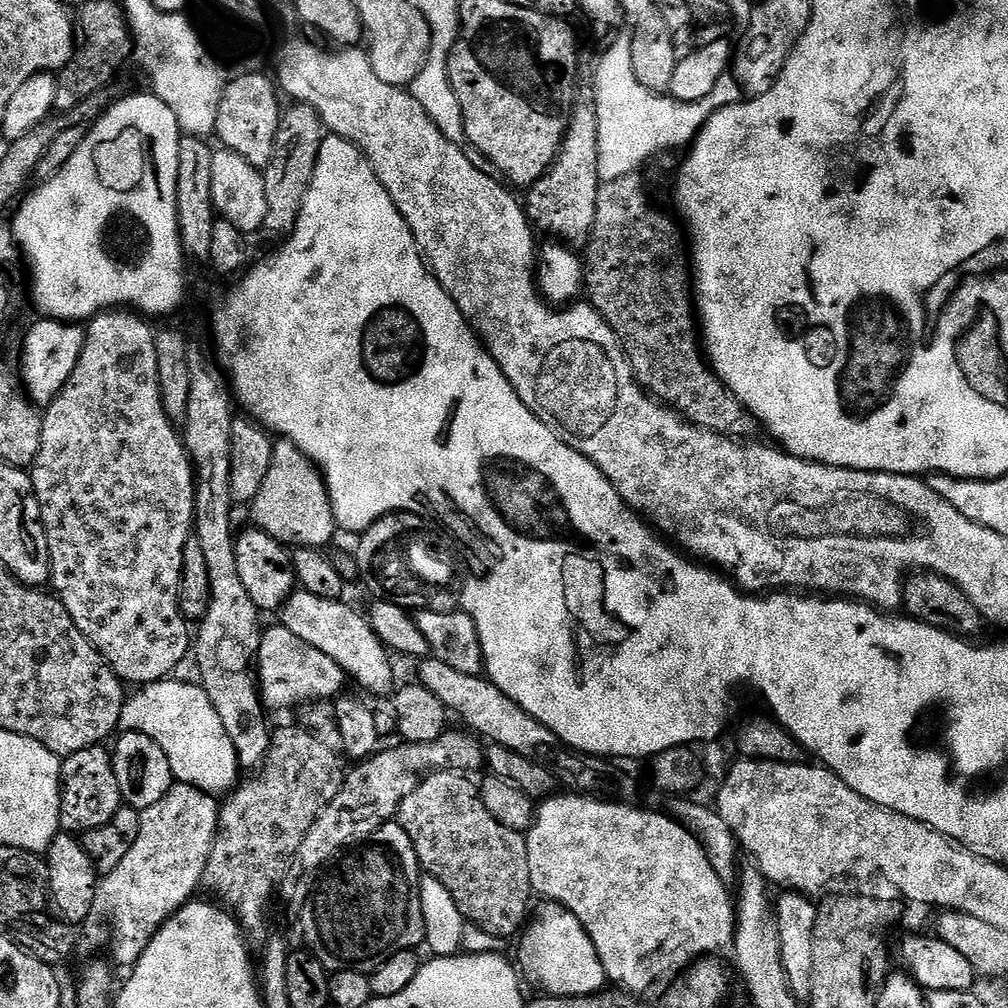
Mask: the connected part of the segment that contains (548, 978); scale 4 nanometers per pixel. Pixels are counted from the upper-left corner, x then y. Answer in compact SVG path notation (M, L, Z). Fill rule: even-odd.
M543 901L527 923L518 952L519 967L545 995L578 998L599 995L608 984L605 968L585 928L560 904Z

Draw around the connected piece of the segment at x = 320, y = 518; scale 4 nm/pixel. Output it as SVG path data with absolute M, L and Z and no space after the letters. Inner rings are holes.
M283 438L277 439L273 443L270 470L266 470L266 478L262 482L262 487L250 502L251 508L252 520L256 523L253 525L270 538L277 540L279 544L292 550L298 548L324 550L327 549L327 544L338 535L332 503L328 498L328 487L324 485L324 477L308 456L302 454L292 442Z

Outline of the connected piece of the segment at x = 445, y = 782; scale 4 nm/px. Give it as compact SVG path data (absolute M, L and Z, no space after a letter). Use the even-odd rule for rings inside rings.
M433 772L423 777L416 787L412 789L412 792L406 794L406 798L400 804L398 822L402 826L402 830L406 830L406 834L410 834L410 842L414 842L414 850L420 859L421 869L425 873L432 875L438 882L442 882L442 886L446 886L446 890L450 890L458 910L471 927L473 924L474 927L481 928L488 936L512 936L517 931L516 936L525 927L526 921L530 916L528 903L534 900L532 883L530 882L530 870L528 869L528 846L525 837L521 833L506 830L506 826L502 826L495 818L491 817L490 812L486 810L486 806L482 806L479 787L475 783L471 784L468 780L471 779L459 772Z

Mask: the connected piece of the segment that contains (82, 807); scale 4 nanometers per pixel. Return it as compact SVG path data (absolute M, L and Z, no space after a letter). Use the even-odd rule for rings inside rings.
M104 746L78 750L78 754L67 757L60 769L60 826L65 833L83 834L98 826L106 826L122 806L118 778L114 774L112 752Z

